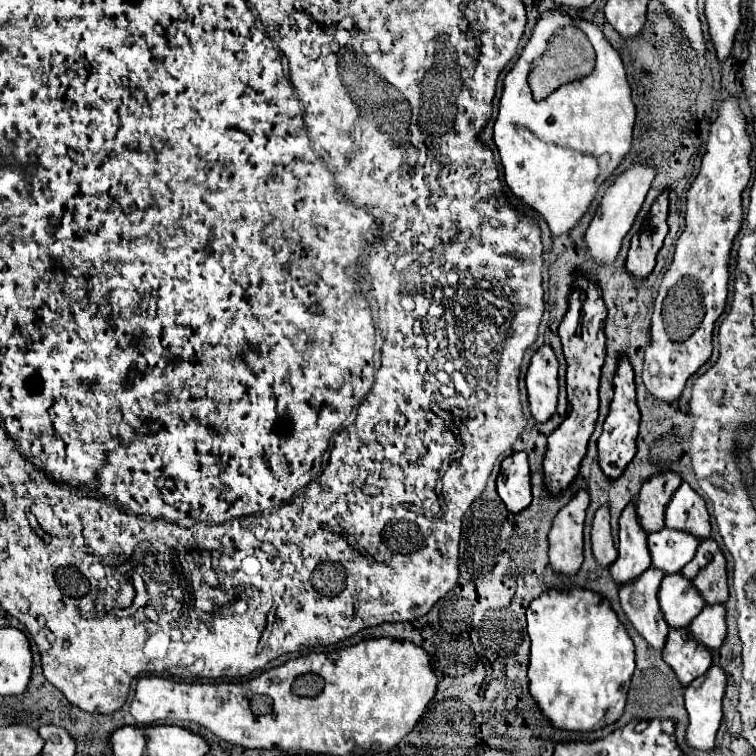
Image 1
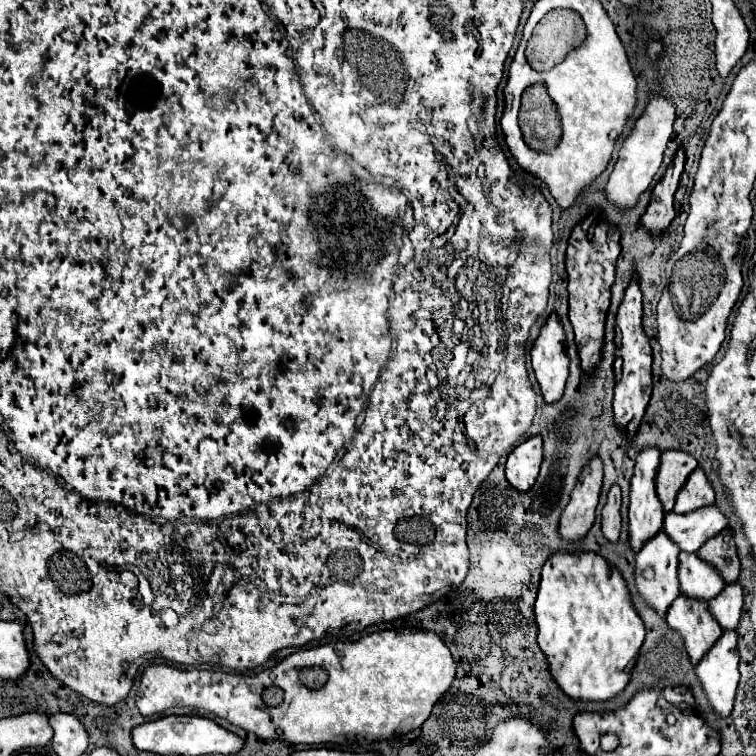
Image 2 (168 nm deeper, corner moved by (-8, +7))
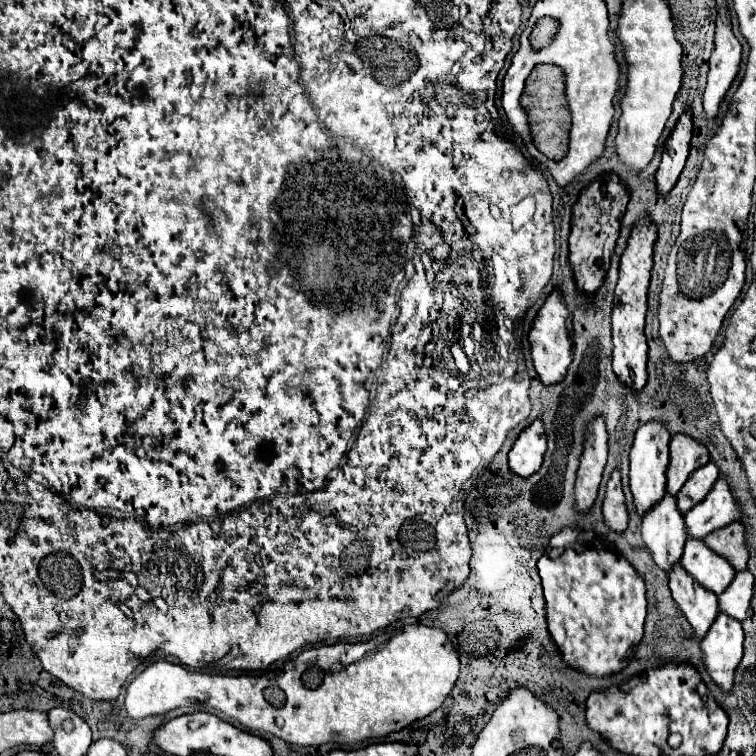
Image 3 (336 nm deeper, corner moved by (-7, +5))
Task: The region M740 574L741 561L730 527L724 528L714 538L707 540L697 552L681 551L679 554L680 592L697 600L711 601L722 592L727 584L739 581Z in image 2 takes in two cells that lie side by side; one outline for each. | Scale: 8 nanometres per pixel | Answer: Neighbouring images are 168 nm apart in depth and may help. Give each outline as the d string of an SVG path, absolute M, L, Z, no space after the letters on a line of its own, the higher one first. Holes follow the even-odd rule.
M730 527L724 528L714 538L707 540L700 549L698 555L708 564L712 564L724 578L727 584L739 581L741 574L741 561L737 544L734 541L733 531Z
M680 552L678 577L681 594L697 600L711 601L727 585L720 572L697 552Z

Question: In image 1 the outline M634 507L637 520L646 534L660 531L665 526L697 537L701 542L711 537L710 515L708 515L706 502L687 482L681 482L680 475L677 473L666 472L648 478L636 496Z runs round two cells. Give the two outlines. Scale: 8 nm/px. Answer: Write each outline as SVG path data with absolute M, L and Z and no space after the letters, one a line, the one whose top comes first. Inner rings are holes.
M666 472L650 477L640 488L634 507L641 528L646 534L660 531L665 526L665 509L672 496L680 487L680 475Z
M681 482L666 506L665 527L705 541L711 537L710 515L706 507L703 497L687 482Z

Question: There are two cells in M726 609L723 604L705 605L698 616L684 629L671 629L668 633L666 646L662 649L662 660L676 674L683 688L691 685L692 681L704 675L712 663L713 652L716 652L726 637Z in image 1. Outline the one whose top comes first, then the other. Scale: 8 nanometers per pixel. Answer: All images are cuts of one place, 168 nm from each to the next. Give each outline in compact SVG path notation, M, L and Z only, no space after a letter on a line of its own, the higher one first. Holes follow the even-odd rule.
M723 604L705 605L688 626L689 634L708 652L716 652L726 637L726 609Z
M671 629L666 646L661 651L662 660L676 674L683 688L704 675L712 663L713 652L697 644L689 629Z

